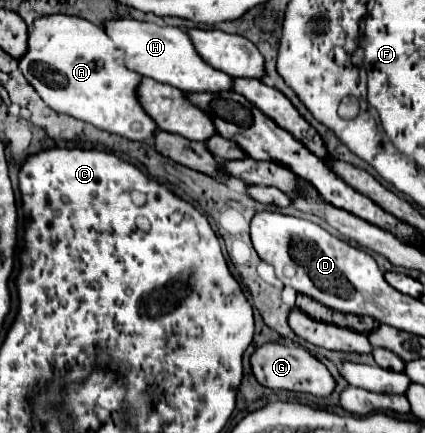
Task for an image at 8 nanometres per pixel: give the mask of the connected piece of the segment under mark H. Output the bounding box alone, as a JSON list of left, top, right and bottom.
[105,19,233,93]

